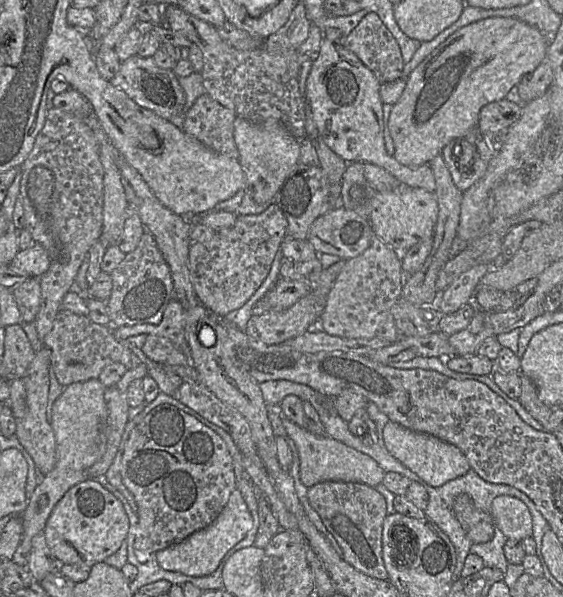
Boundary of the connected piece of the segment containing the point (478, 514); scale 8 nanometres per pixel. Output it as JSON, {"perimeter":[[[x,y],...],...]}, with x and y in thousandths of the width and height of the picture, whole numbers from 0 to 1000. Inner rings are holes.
{"perimeter":[[[831,827],[808,834],[805,856],[838,910],[863,910],[876,901],[881,888],[876,866],[870,858],[849,853]]]}

